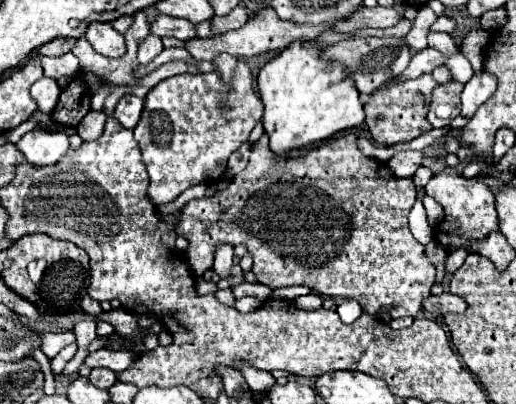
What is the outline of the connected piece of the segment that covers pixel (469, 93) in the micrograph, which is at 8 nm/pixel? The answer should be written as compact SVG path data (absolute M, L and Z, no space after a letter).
M480 71L478 75L474 75L464 85L462 91L462 115L472 117L476 109L494 95L494 91L496 91L496 77L492 77L492 73Z

